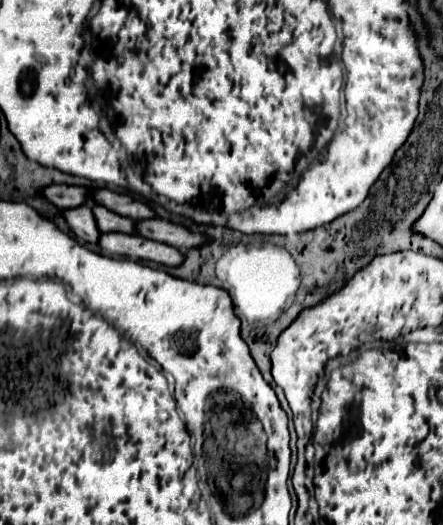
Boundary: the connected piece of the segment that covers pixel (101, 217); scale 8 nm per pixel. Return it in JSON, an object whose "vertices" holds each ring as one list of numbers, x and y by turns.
{"vertices":[[94,205,92,211,96,215,96,221,102,233,108,233,108,231,120,231,120,233,130,233,130,235,136,233,136,223,124,215,118,215,102,205]]}

